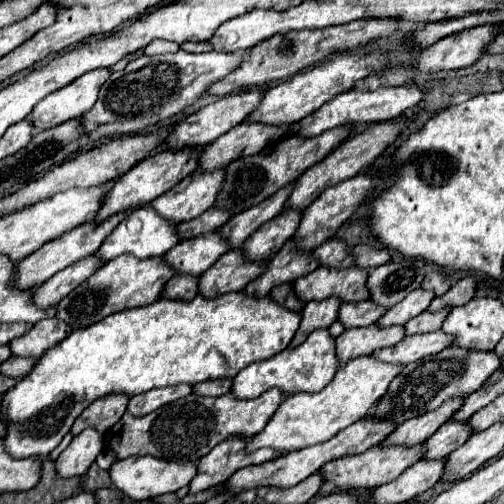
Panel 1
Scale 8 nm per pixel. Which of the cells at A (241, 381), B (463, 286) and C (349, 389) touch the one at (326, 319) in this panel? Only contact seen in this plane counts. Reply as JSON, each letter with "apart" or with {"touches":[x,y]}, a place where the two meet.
{"A":{"touches":[308,335]},"B":"apart","C":"apart"}

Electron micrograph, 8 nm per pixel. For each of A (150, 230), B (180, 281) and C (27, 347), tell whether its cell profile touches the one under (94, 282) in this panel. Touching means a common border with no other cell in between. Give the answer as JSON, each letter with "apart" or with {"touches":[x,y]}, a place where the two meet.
{"A":{"touches":[135,256]},"B":{"touches":[166,283]},"C":{"touches":[65,322]}}

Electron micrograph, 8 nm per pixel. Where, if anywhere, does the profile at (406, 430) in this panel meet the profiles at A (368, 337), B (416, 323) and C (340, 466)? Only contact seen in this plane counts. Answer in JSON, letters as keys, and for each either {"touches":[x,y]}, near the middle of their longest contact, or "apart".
{"A":"apart","B":"apart","C":{"touches":[403,444]}}

